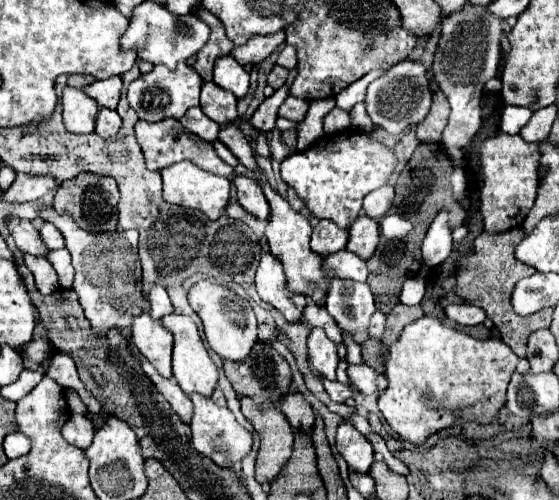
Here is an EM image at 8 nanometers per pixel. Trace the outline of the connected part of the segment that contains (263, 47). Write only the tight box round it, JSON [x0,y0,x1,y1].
[232,30,286,64]

